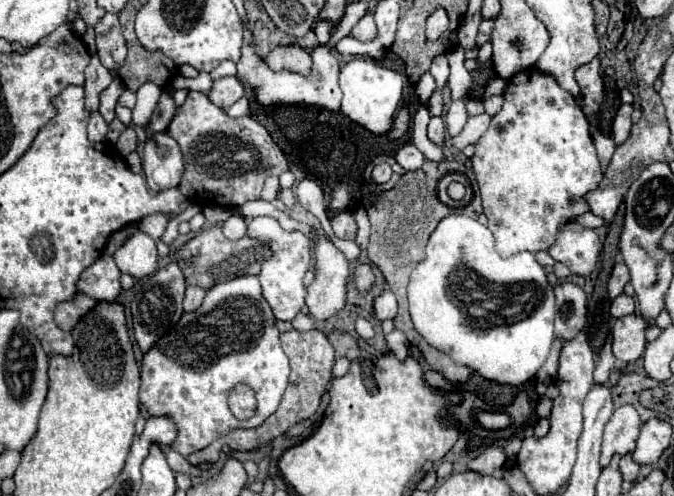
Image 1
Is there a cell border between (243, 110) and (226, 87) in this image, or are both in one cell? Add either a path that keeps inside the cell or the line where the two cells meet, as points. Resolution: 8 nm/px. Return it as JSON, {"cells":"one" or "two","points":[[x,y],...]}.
{"cells":"two","points":[[227,111],[233,104],[235,104],[235,102],[238,102],[242,97],[247,96]]}

